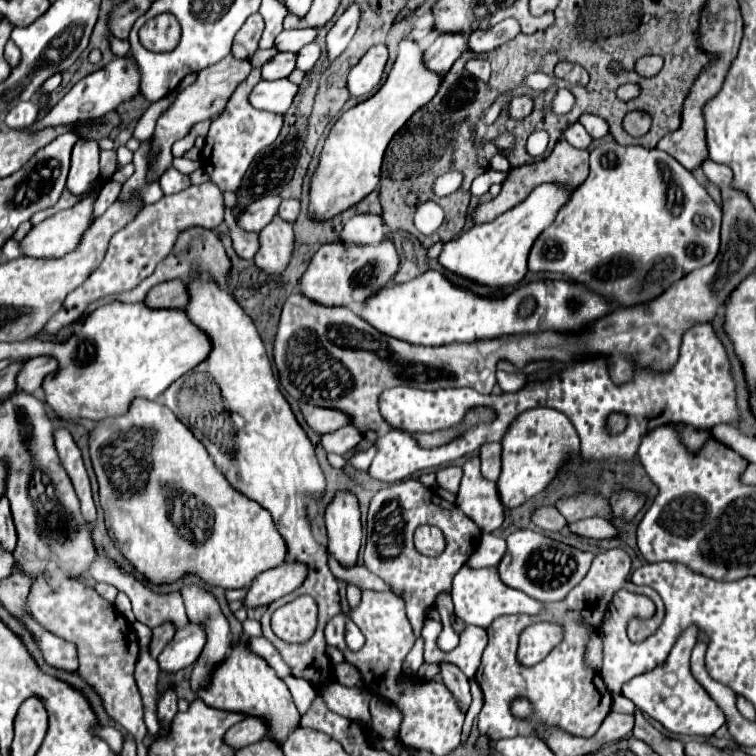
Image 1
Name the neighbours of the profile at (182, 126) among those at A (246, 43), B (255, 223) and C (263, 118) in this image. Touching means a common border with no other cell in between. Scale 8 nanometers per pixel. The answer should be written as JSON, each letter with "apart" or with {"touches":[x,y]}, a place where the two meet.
{"A":{"touches":[237,57]},"B":"apart","C":{"touches":[232,93]}}

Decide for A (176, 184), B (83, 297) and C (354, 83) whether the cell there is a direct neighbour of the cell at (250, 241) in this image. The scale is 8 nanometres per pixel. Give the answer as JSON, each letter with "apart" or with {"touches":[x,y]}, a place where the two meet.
{"A":"apart","B":{"touches":[224,213]},"C":"apart"}

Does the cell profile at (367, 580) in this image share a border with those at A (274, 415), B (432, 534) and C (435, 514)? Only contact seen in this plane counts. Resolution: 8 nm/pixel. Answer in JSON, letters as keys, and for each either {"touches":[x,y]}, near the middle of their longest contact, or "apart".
{"A":{"touches":[330,568]},"B":"apart","C":{"touches":[377,575]}}

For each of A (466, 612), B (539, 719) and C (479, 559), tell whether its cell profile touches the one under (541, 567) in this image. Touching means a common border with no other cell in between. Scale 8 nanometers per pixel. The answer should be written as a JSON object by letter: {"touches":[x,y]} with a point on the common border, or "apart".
{"A":{"touches":[516,588]},"B":{"touches":[574,586]},"C":{"touches":[505,553]}}

